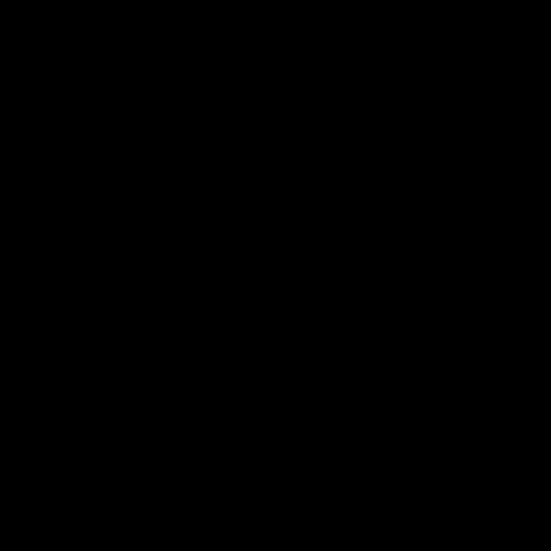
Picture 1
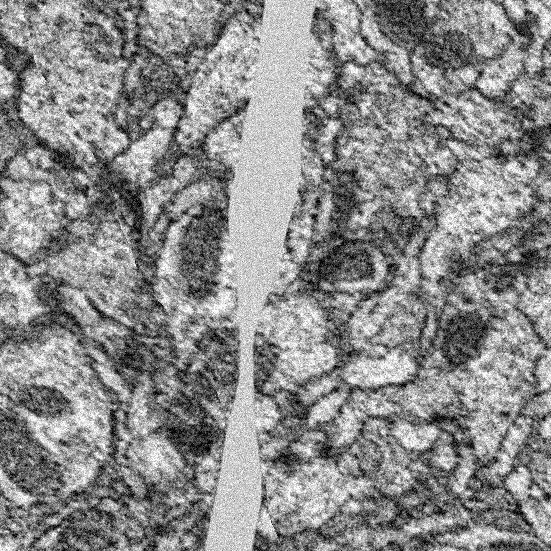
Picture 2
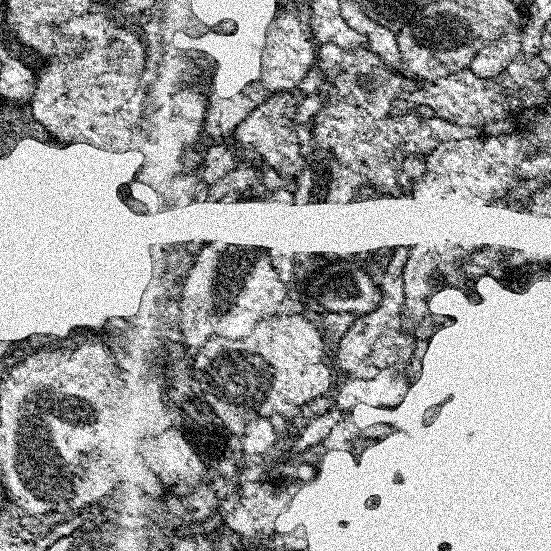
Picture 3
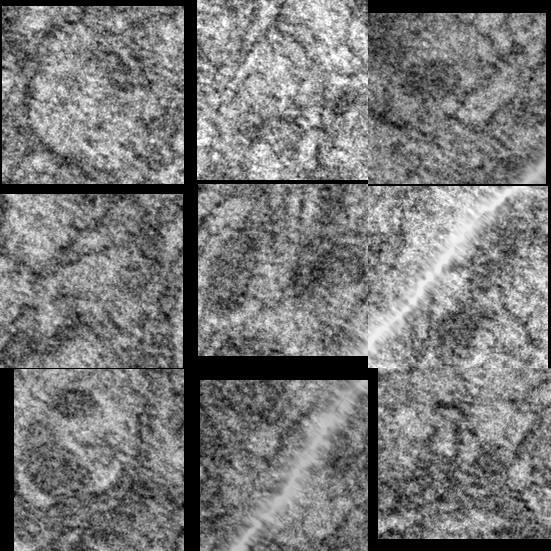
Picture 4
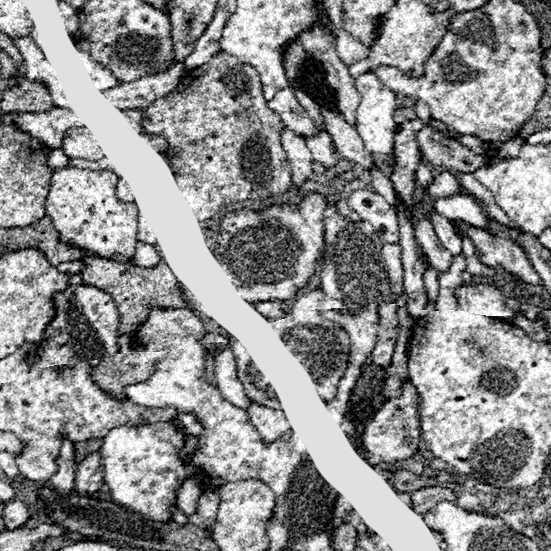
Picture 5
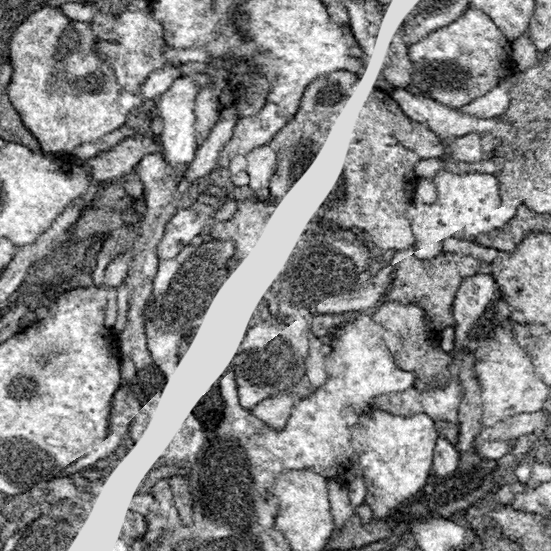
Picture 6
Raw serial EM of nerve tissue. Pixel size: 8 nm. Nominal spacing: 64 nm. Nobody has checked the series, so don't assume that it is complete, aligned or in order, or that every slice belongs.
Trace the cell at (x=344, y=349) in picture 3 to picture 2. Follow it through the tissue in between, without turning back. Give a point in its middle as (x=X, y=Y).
(x=392, y=318)

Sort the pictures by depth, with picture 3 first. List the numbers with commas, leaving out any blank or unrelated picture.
3, 2, 4, 5, 6

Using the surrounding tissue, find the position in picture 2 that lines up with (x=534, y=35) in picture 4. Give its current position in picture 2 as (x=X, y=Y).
(x=547, y=4)

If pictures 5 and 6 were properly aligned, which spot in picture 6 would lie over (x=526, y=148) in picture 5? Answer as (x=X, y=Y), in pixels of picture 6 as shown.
(x=30, y=159)

